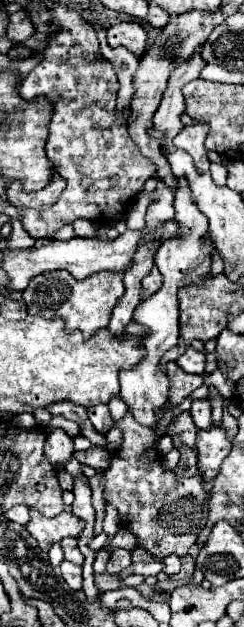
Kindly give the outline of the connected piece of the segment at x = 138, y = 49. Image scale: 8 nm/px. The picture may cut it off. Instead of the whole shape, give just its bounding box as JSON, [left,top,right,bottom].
[107,22,147,56]

